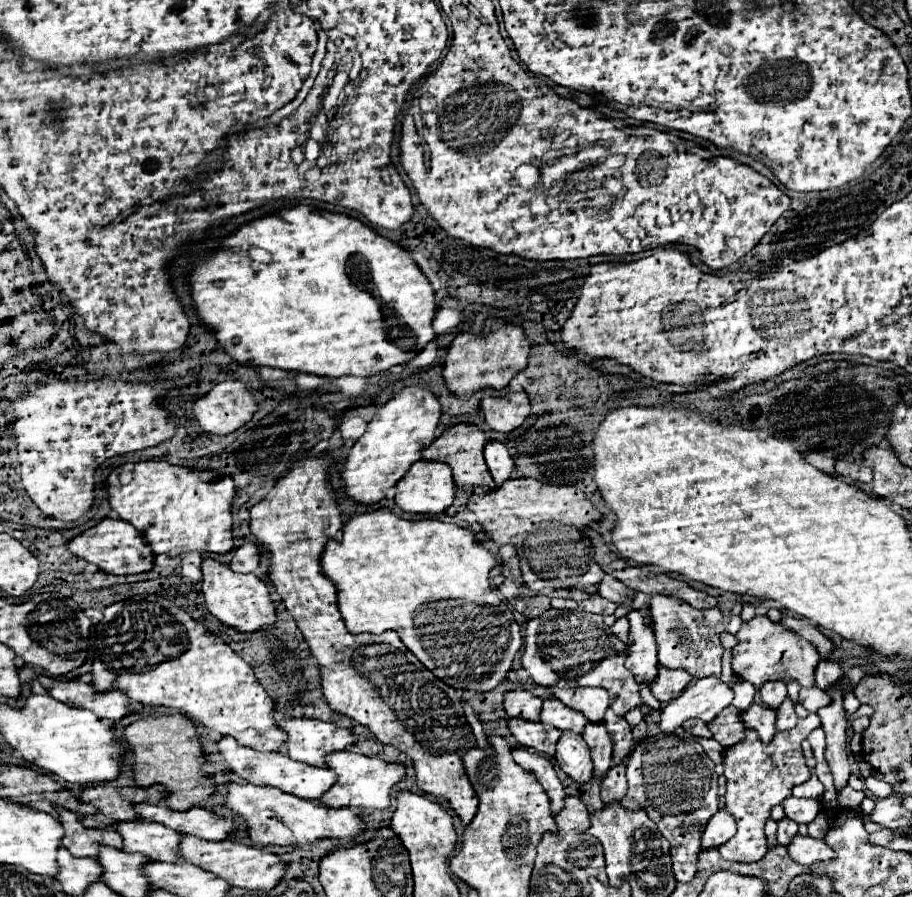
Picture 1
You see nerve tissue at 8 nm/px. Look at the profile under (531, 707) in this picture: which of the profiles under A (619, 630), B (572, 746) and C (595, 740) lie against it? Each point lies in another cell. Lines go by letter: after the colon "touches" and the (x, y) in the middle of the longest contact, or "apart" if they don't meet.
A: apart
B: apart
C: apart

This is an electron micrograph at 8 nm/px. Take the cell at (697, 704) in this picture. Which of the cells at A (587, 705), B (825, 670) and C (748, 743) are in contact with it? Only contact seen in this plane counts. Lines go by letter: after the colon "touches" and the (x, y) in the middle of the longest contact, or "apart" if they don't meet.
A: apart
B: apart
C: apart

